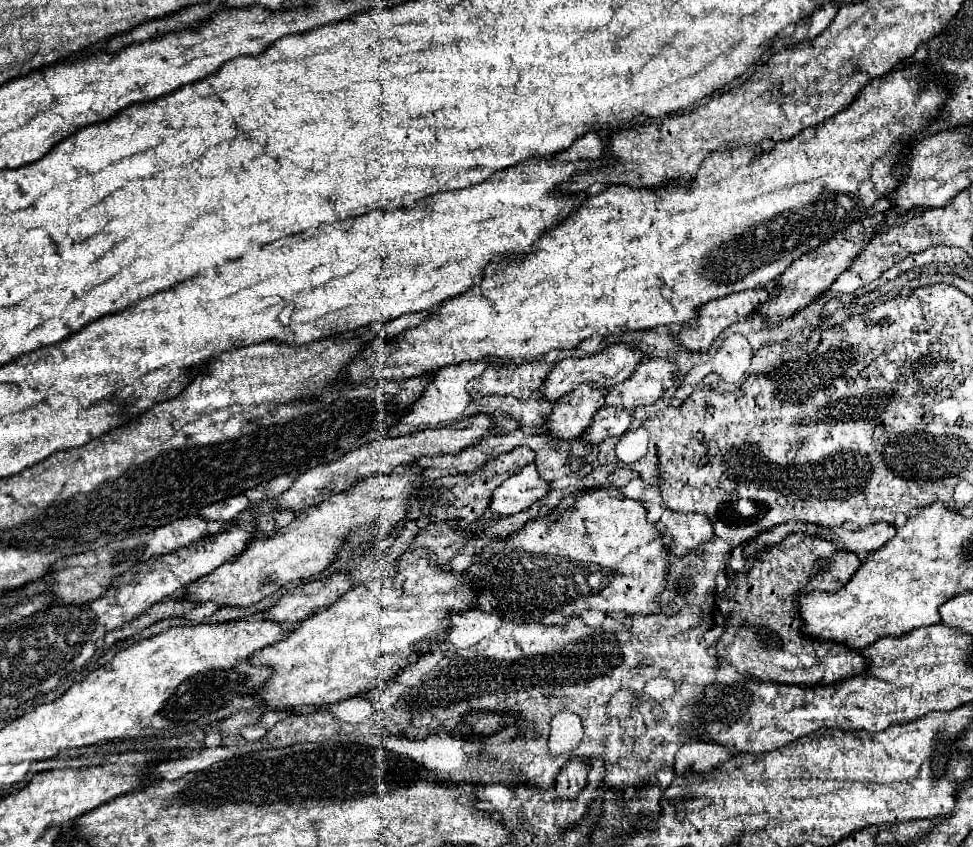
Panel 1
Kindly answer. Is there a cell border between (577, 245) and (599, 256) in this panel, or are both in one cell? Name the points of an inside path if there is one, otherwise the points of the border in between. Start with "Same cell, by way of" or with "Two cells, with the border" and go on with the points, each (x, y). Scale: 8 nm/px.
Same cell, by way of (588, 247)

